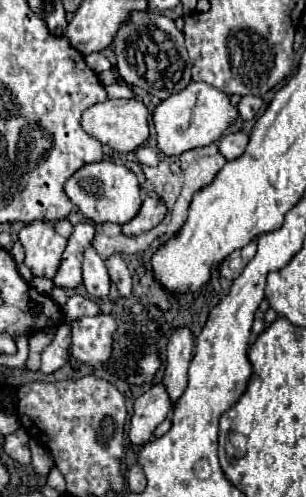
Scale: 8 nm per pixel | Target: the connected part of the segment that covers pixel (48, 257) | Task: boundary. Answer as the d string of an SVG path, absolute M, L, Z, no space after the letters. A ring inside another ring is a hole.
M44 220L26 224L18 238L26 250L24 264L32 270L32 274L54 278L62 260L62 252L68 244L68 240L54 230L54 224Z

